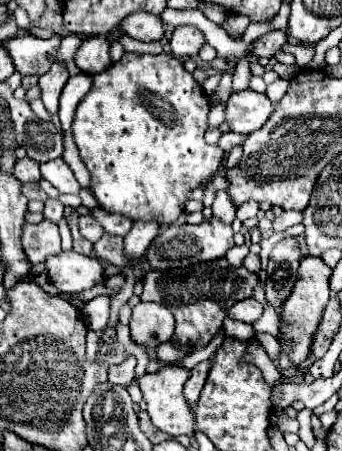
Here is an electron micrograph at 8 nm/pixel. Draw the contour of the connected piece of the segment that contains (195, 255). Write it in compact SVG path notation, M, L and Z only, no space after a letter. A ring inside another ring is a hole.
M215 218L199 224L199 226L189 226L189 224L173 224L173 228L163 228L159 236L151 242L151 246L145 252L145 260L151 264L155 270L171 270L171 268L181 268L181 266L191 266L199 262L213 262L217 258L223 258L229 248L233 248L233 230L229 224L223 224Z

